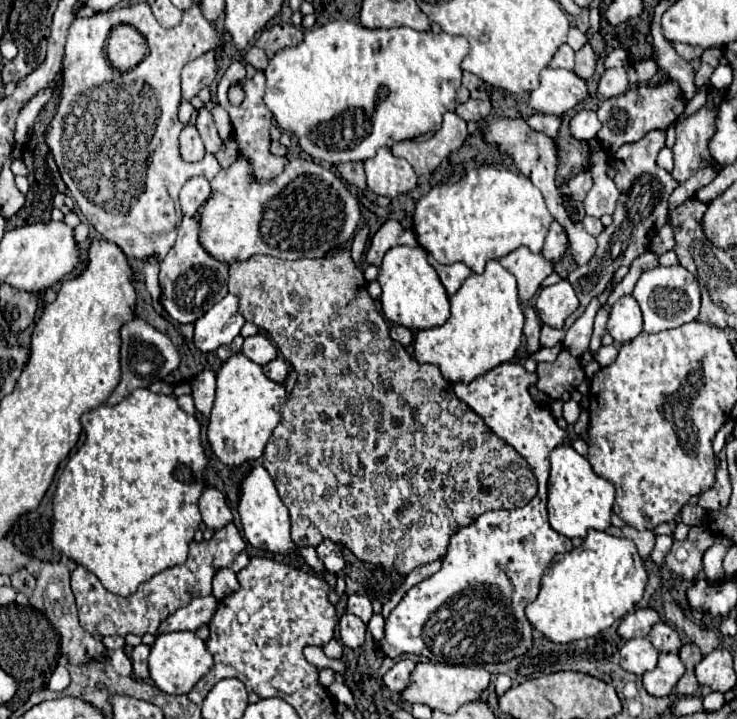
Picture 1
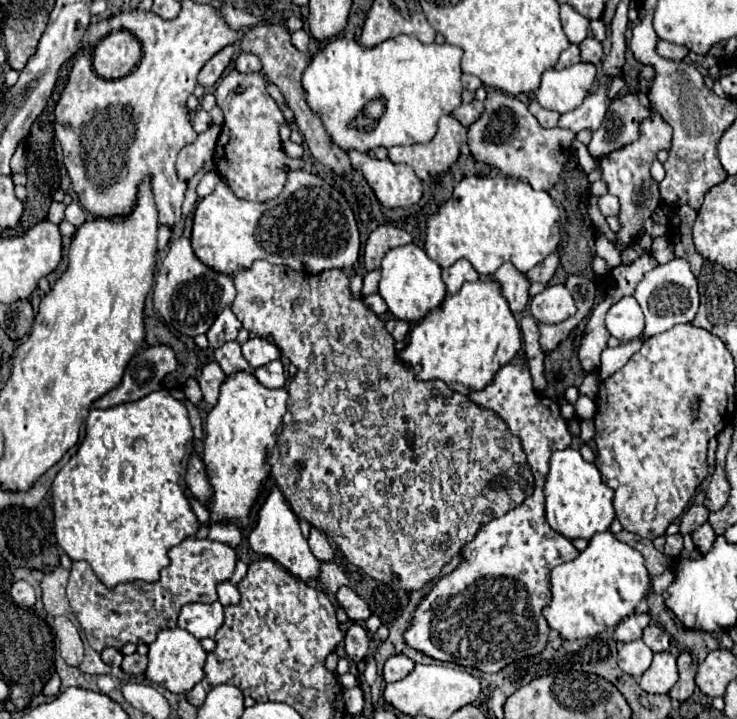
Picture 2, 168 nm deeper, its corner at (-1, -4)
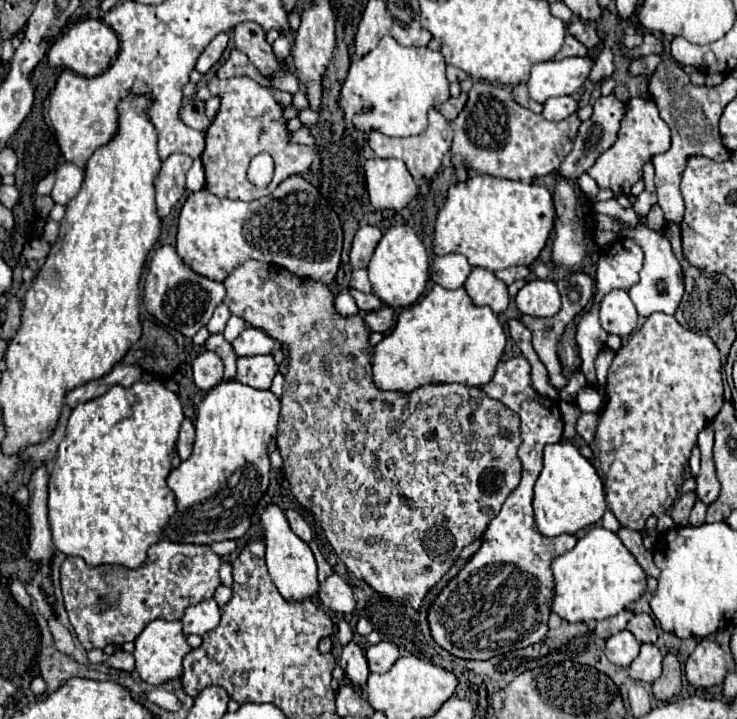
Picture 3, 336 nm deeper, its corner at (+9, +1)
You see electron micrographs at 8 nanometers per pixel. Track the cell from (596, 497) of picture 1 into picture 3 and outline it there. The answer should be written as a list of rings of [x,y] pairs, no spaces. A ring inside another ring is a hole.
[[[572,442],[548,444],[544,448],[544,468],[534,486],[534,516],[540,534],[560,536],[598,522],[606,512],[606,494],[596,468],[580,454]]]

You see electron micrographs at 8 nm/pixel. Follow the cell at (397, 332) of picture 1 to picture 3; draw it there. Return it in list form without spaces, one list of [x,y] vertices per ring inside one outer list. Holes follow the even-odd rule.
[[[382,306],[380,310],[374,310],[374,312],[364,314],[364,324],[372,332],[386,334],[392,328],[392,322],[394,322],[394,312],[388,306]]]

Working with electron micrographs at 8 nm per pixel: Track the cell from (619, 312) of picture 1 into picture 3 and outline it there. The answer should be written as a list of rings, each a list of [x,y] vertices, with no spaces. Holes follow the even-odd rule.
[[[612,290],[600,302],[600,322],[608,334],[628,336],[634,332],[638,312],[626,290]]]

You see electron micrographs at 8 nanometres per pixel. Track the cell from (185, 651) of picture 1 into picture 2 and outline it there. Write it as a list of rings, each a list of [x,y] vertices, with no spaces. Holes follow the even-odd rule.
[[[166,629],[160,631],[154,643],[150,643],[148,651],[148,669],[146,679],[168,689],[170,693],[188,693],[196,683],[204,679],[204,663],[206,663],[206,651],[202,649],[200,641],[190,635],[184,629]]]

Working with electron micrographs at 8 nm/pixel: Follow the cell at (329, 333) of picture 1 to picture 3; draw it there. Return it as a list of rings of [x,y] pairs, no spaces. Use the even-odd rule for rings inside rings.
[[[248,260],[242,266],[238,266],[224,280],[224,288],[226,288],[224,304],[230,308],[232,314],[244,318],[246,324],[250,324],[254,328],[264,330],[268,336],[272,336],[274,340],[278,340],[280,344],[284,344],[290,350],[290,362],[288,362],[288,370],[286,370],[276,444],[284,458],[284,472],[290,482],[290,490],[296,496],[298,504],[316,516],[316,520],[322,526],[336,556],[346,564],[346,568],[356,578],[370,584],[370,588],[376,590],[378,594],[388,596],[400,604],[412,606],[414,610],[420,610],[428,592],[442,580],[442,576],[450,570],[450,566],[460,558],[462,548],[466,548],[468,544],[472,544],[486,532],[490,520],[500,512],[508,494],[518,486],[518,482],[520,482],[518,446],[522,442],[518,414],[514,414],[500,400],[490,398],[482,388],[470,388],[470,386],[462,386],[462,384],[428,384],[424,388],[416,388],[410,394],[378,390],[374,386],[374,380],[370,374],[370,358],[372,358],[372,350],[374,350],[368,342],[370,330],[366,330],[360,314],[354,314],[348,318],[338,316],[334,310],[334,296],[332,296],[330,288],[322,282],[310,282],[306,278],[298,278],[298,276],[290,274],[288,270],[274,266],[274,264],[266,264],[260,260]]]

